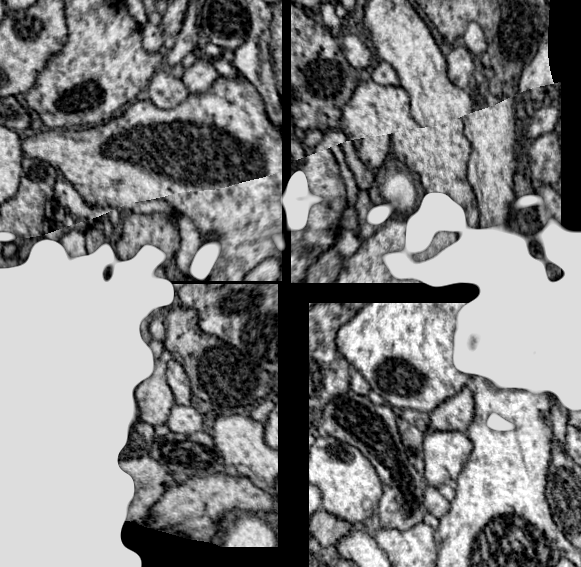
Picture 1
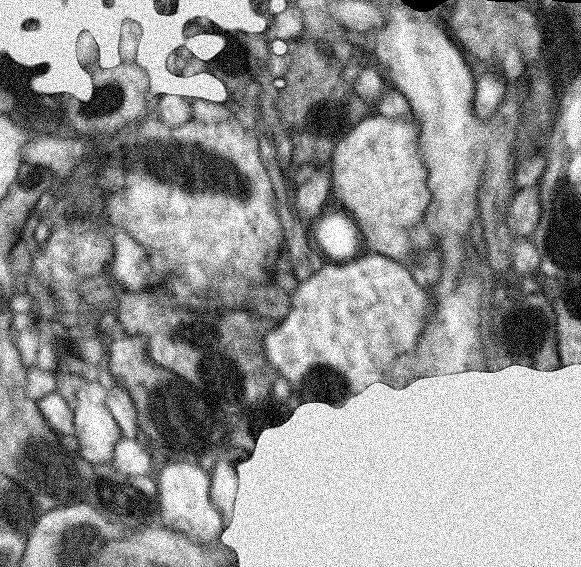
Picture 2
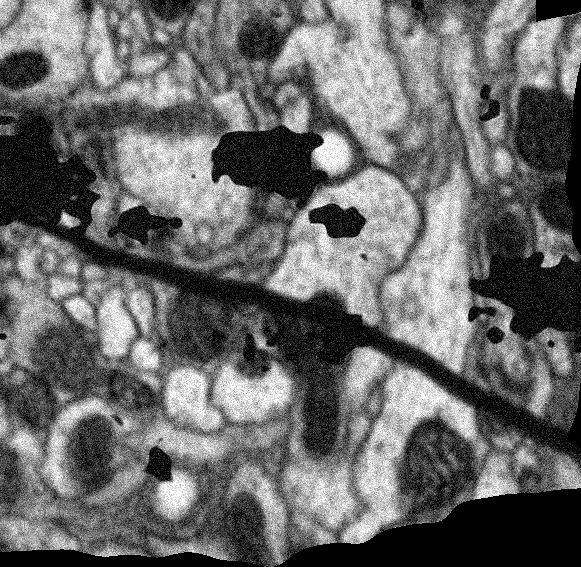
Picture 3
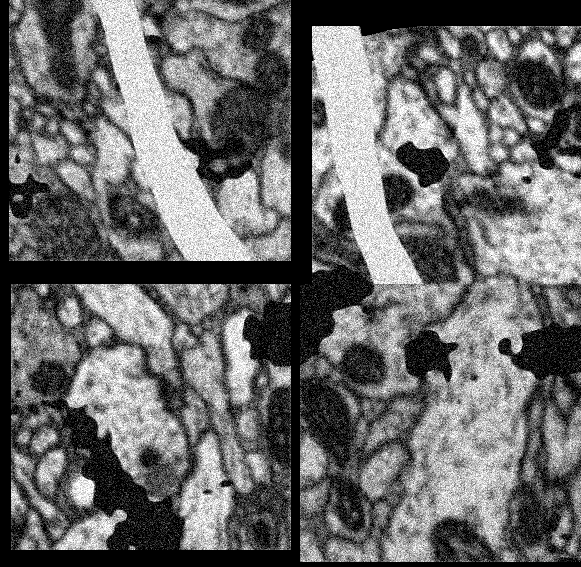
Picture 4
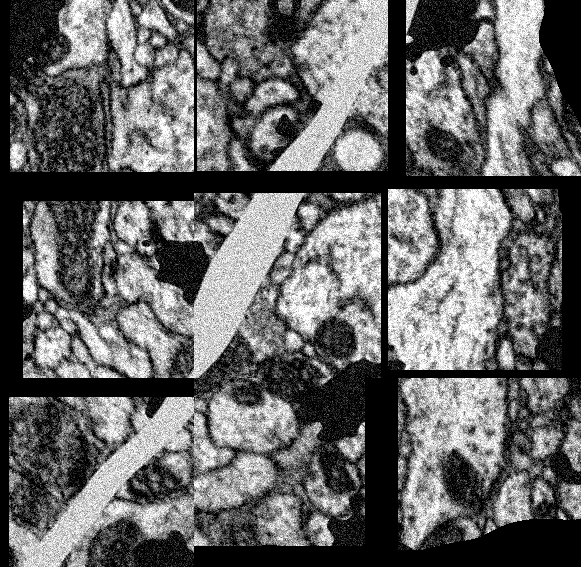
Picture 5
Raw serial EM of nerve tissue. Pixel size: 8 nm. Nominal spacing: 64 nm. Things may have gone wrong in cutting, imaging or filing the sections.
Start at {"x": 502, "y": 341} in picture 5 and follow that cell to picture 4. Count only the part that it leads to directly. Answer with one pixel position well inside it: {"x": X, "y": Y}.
{"x": 563, "y": 392}

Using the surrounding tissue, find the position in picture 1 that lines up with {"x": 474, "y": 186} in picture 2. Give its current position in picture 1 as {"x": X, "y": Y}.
{"x": 500, "y": 135}

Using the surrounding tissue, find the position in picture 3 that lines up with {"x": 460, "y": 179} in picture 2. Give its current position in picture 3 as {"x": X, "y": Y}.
{"x": 431, "y": 87}

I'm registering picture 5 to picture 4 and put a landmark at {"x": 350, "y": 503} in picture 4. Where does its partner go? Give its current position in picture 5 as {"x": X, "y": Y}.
{"x": 332, "y": 463}

